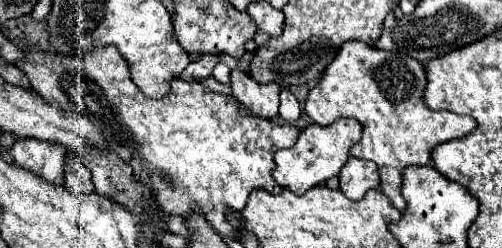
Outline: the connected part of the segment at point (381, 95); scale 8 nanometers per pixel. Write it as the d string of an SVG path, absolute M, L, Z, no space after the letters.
M348 41L338 49L333 65L335 65L335 69L331 71L331 65L329 65L323 73L323 79L309 91L307 101L305 101L305 111L319 125L327 125L327 123L341 119L341 117L353 117L353 119L361 121L363 139L355 145L355 149L351 149L351 155L377 163L379 175L381 175L381 191L393 201L393 205L399 211L405 211L407 203L401 197L403 169L409 165L429 165L431 151L437 145L465 137L467 133L471 133L477 127L477 121L473 117L429 109L423 103L423 89L427 85L425 65L415 61L413 57L409 57L405 53L381 51L381 49L375 49L373 45L367 45L363 41Z

